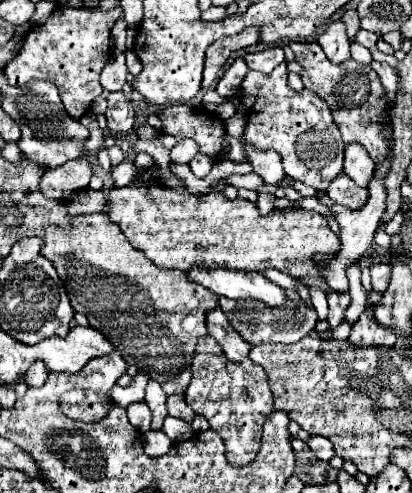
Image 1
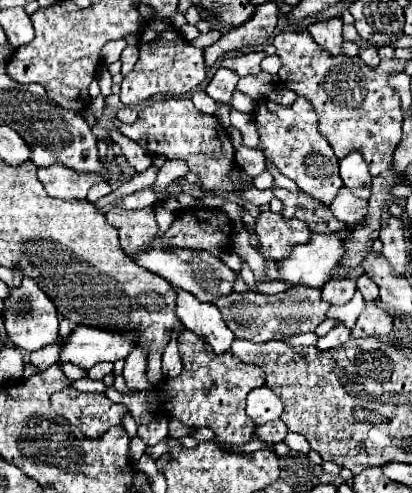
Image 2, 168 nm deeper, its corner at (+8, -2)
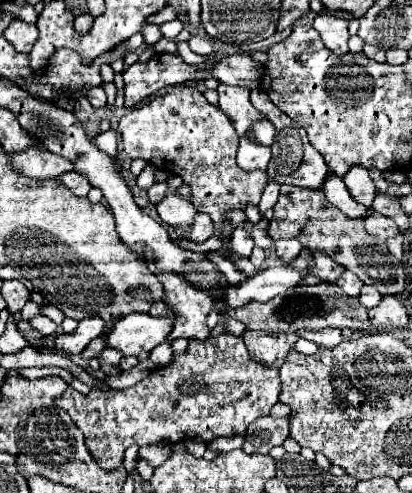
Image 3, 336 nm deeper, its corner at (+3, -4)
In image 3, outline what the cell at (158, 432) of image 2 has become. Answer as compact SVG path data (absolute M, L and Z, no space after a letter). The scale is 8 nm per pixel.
M161 440L161 442L155 442L155 444L141 446L139 448L139 456L145 458L145 460L149 460L153 466L159 466L159 464L163 464L167 460L167 456L171 454L171 448L173 448L171 442Z

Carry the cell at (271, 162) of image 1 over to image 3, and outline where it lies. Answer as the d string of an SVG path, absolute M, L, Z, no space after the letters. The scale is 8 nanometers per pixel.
M241 138L239 142L239 150L237 150L237 164L243 170L265 170L267 164L271 160L271 148L269 146L261 146L249 138Z

